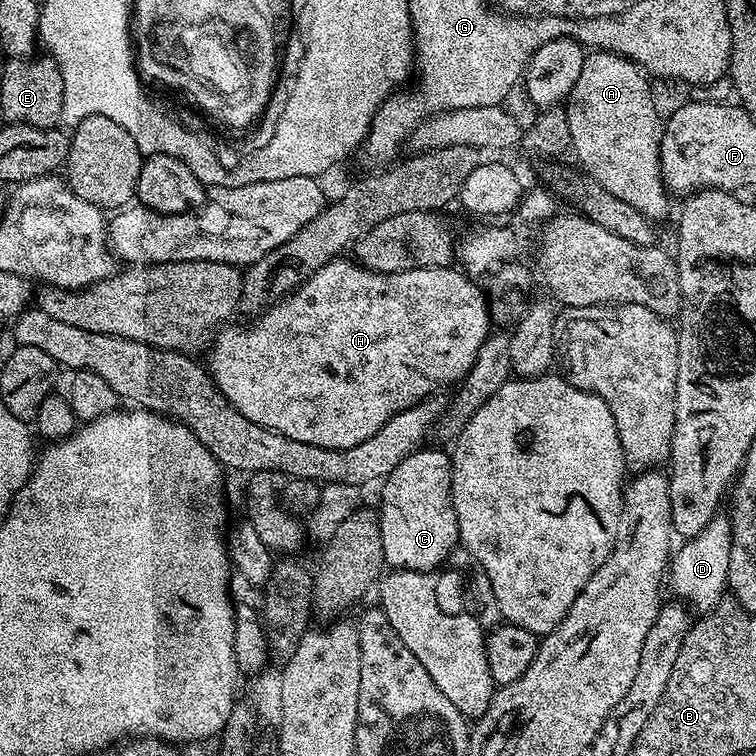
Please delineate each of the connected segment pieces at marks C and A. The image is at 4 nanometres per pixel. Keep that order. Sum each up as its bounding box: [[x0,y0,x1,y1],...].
[[379,447,460,573],[566,51,670,222]]

